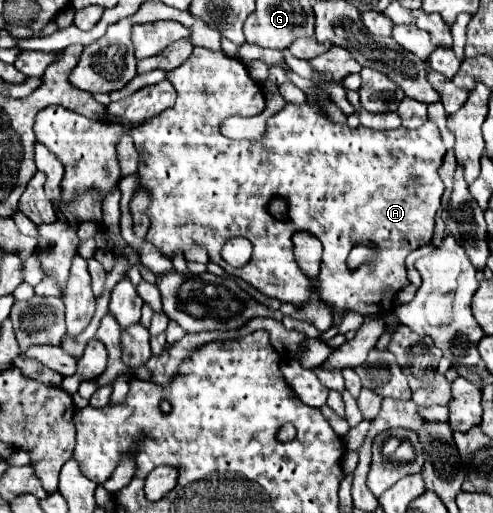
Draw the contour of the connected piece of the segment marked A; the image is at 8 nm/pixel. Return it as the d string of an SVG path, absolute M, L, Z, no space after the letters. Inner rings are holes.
M195 46L191 56L179 68L167 74L167 80L177 88L175 106L131 130L119 124L85 118L63 106L47 106L37 114L33 128L37 142L47 146L59 158L59 162L63 162L65 168L65 176L61 182L61 200L71 202L75 196L81 196L91 188L95 188L101 196L107 196L117 186L120 178L117 160L119 136L131 134L141 154L139 186L145 186L151 192L151 204L147 210L151 226L145 240L159 248L163 256L173 258L177 250L185 252L193 246L207 248L211 262L219 264L227 274L239 276L241 280L249 282L269 298L277 298L293 306L305 306L311 296L317 296L331 308L333 326L341 324L341 316L345 312L357 312L363 316L393 312L395 294L409 284L405 258L411 250L431 242L435 228L433 218L439 210L439 200L445 190L437 174L437 168L441 166L445 156L445 146L441 142L435 122L427 120L417 130L397 128L379 132L363 126L351 130L347 124L329 122L323 110L317 106L287 104L281 112L267 120L267 132L261 142L229 140L219 130L225 118L255 116L265 110L261 84L247 74L247 68L241 60L229 58L221 50ZM273 198L283 198L289 204L287 218L275 218L269 214L269 202ZM299 230L315 234L323 244L323 262L317 278L305 276L293 258L291 236ZM235 236L243 236L253 244L251 260L245 266L237 268L237 274L235 268L229 266L219 254L225 242ZM359 242L377 244L379 254L373 262L351 270L345 260L349 250Z

